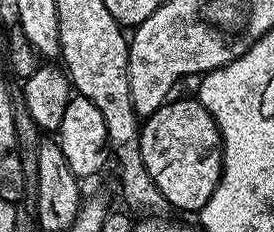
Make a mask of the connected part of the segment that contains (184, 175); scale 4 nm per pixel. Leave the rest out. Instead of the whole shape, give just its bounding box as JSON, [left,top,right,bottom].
[139,99,223,211]

